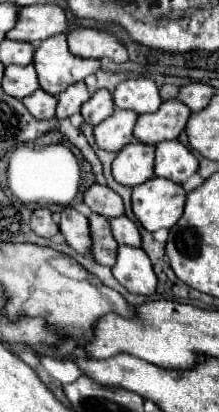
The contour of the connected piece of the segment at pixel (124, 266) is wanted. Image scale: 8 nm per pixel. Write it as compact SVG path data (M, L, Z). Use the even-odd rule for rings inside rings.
M119 246L117 248L117 262L111 268L113 276L133 294L155 294L157 276L153 272L149 256L141 248Z

